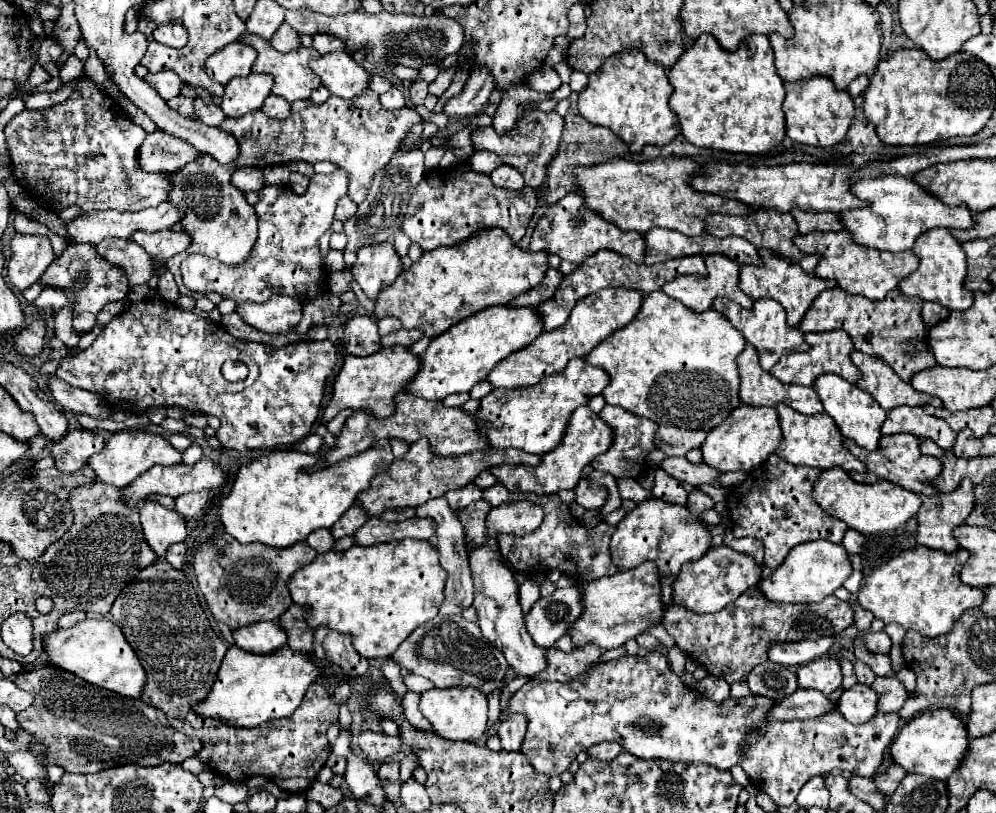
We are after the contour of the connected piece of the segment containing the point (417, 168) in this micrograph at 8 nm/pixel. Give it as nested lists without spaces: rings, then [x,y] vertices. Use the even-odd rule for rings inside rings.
[[[414,148],[414,154],[412,152],[398,152],[390,160],[388,166],[384,166],[380,172],[374,174],[370,188],[368,188],[368,194],[366,194],[366,200],[362,204],[358,204],[358,212],[352,218],[348,218],[348,222],[344,222],[344,232],[348,236],[348,244],[344,248],[346,266],[342,272],[330,274],[328,284],[330,284],[332,296],[338,298],[340,294],[350,290],[350,282],[354,280],[352,278],[352,264],[356,262],[354,254],[358,248],[392,240],[394,234],[400,230],[406,208],[408,208],[408,198],[412,196],[412,190],[418,186],[418,182],[424,178],[424,170],[426,170],[424,168],[424,154],[418,148]]]

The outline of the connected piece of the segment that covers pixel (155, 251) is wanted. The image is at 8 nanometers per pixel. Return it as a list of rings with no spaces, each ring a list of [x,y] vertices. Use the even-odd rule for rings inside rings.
[[[162,230],[162,232],[136,232],[132,234],[132,240],[140,244],[150,256],[160,256],[164,262],[172,258],[178,252],[184,252],[190,246],[190,236],[186,232],[172,232],[172,230]]]

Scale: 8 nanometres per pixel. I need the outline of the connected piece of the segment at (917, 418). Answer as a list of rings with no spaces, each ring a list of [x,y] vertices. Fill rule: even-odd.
[[[898,406],[892,408],[880,428],[882,434],[898,434],[898,432],[910,432],[918,438],[930,438],[940,448],[952,448],[956,434],[952,434],[950,426],[936,418],[926,414],[922,408],[910,408],[910,406]]]

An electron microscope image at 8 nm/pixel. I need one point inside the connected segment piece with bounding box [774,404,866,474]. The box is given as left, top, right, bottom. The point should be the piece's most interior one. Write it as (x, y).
(815, 441)

